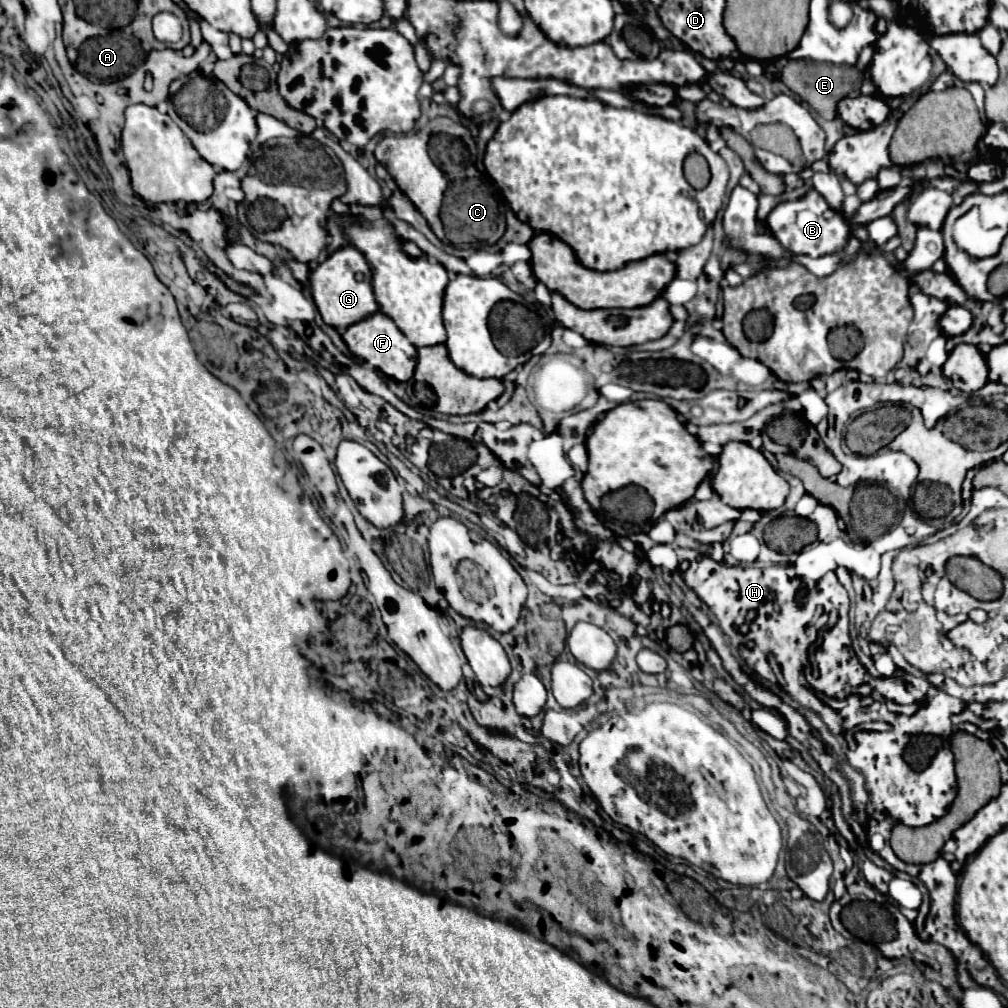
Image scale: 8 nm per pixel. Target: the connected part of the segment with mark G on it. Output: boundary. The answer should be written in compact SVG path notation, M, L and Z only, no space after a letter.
M347 245L339 251L335 251L325 263L321 263L311 273L313 299L327 325L341 331L341 329L379 311L379 303L377 303L377 299L373 295L373 287L371 287L371 275L373 275L373 269L369 265L369 261L353 245Z

